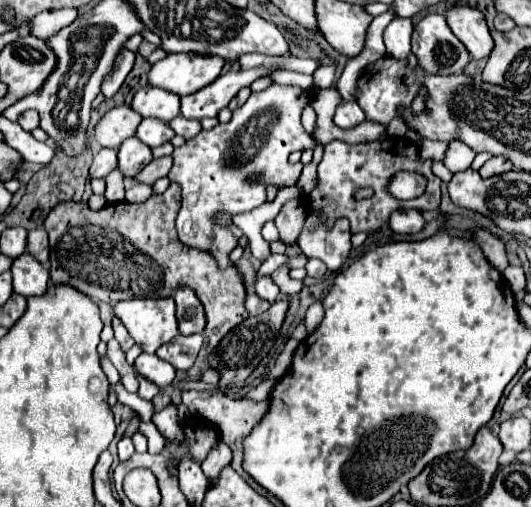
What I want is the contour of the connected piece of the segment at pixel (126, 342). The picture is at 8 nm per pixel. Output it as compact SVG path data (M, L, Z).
M114 318L114 320L112 320L112 328L114 328L116 340L120 342L122 350L124 350L124 352L128 352L128 350L134 346L134 340L132 340L132 336L128 334L128 330L124 328L124 324L122 324L118 318Z

